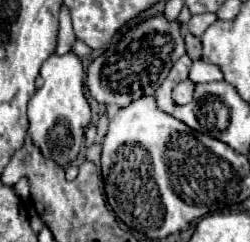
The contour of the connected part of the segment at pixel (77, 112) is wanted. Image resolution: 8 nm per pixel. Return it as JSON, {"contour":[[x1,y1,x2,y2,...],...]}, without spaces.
{"contour":[[73,52,65,56,53,54,41,66,41,78,43,78,43,86,29,100,27,138,33,142,33,146,37,146,37,150,41,150,45,158,65,168,77,158,81,150,81,142,85,138,85,130,91,122,91,108,83,94,85,74,81,60]]}

